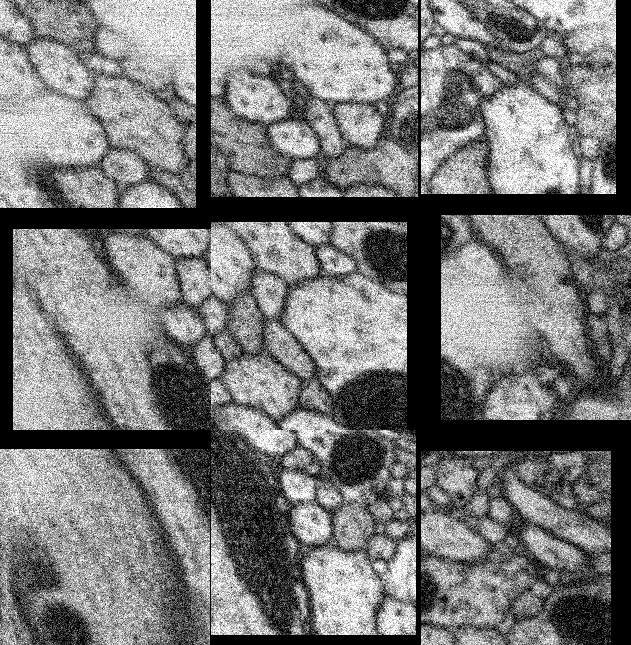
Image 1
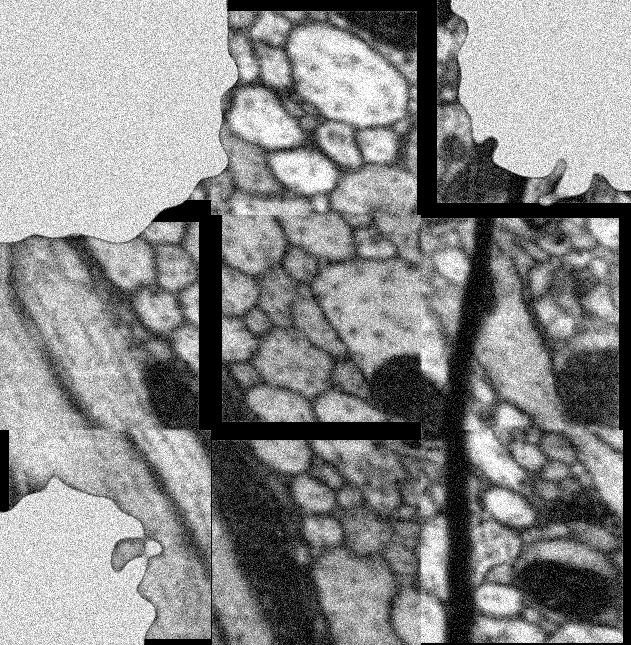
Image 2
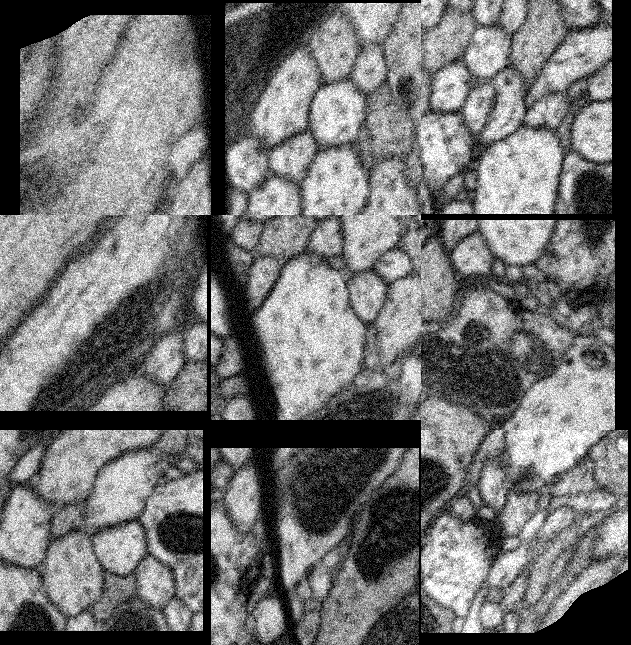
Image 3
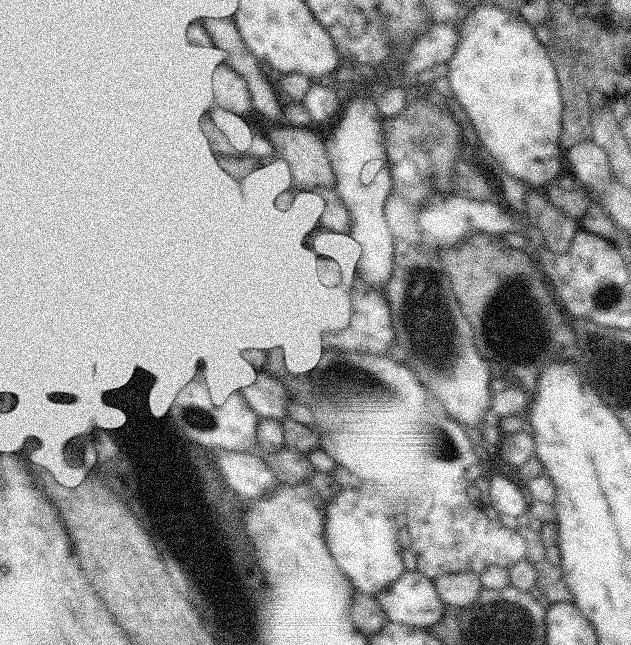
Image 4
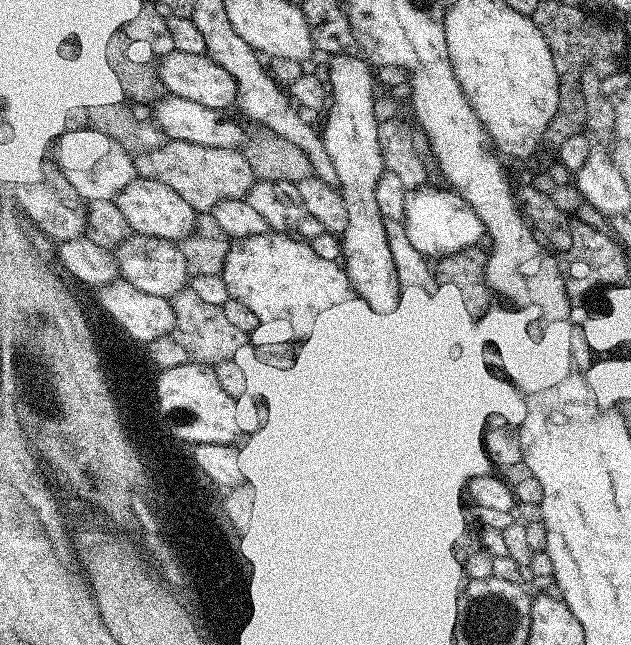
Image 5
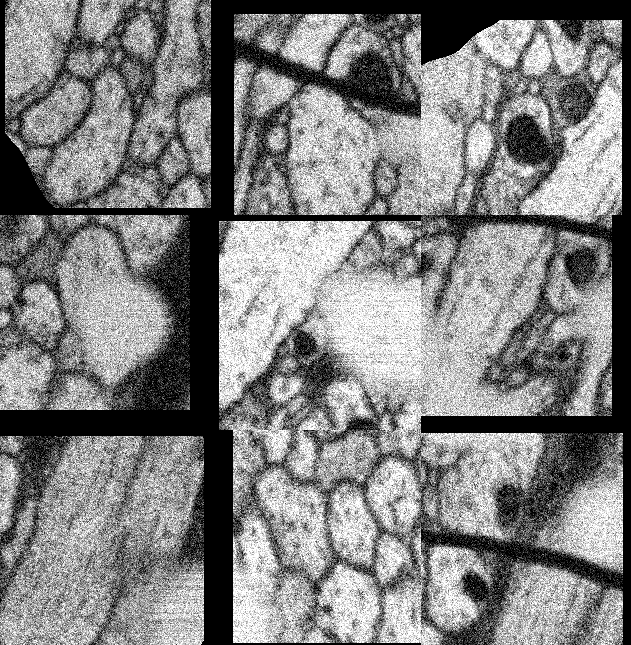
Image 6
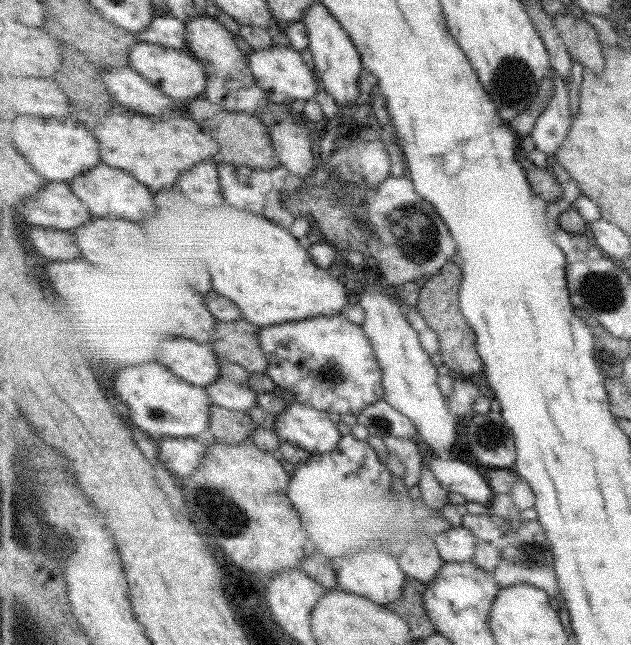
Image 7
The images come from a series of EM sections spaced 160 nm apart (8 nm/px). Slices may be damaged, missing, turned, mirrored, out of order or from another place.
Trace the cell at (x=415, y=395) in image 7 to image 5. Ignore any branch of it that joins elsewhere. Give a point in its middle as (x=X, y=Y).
(x=353, y=139)

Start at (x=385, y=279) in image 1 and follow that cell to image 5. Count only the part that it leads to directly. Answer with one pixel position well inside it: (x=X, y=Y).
(x=328, y=204)

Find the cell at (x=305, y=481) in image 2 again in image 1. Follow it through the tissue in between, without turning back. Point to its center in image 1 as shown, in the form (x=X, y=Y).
(x=300, y=488)

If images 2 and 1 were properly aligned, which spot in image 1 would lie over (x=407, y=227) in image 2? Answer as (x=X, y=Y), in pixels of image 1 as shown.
(x=359, y=238)

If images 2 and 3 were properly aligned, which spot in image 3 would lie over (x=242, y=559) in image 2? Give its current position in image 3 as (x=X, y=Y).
(x=89, y=331)

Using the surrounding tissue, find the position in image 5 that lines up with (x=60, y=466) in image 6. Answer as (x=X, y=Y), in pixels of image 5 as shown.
(x=93, y=366)

